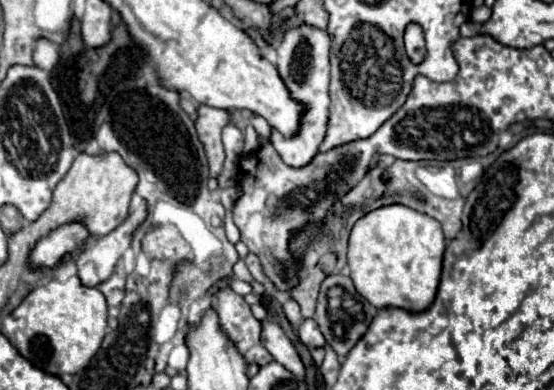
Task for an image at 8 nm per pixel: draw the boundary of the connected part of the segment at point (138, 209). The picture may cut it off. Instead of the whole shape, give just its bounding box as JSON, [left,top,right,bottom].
[77,197,147,287]

